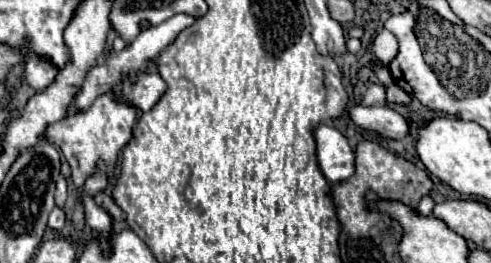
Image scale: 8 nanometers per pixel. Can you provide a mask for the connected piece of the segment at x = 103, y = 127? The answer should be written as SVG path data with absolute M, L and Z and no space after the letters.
M112 86L108 92L100 94L88 110L72 110L66 120L52 124L46 130L46 140L54 146L58 146L68 160L72 168L72 180L74 186L82 186L84 180L94 172L94 166L98 160L104 160L108 166L108 176L112 178L118 152L130 142L132 128L136 124L138 108L132 106L124 96L116 92L116 86Z

